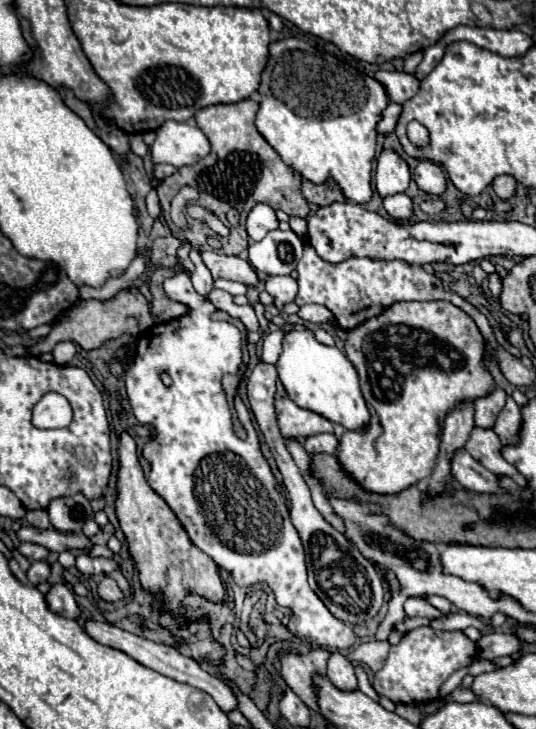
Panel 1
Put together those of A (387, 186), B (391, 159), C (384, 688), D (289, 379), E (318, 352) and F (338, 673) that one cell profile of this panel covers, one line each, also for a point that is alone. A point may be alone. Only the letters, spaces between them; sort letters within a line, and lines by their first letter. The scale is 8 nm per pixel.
A B
C
D E
F

